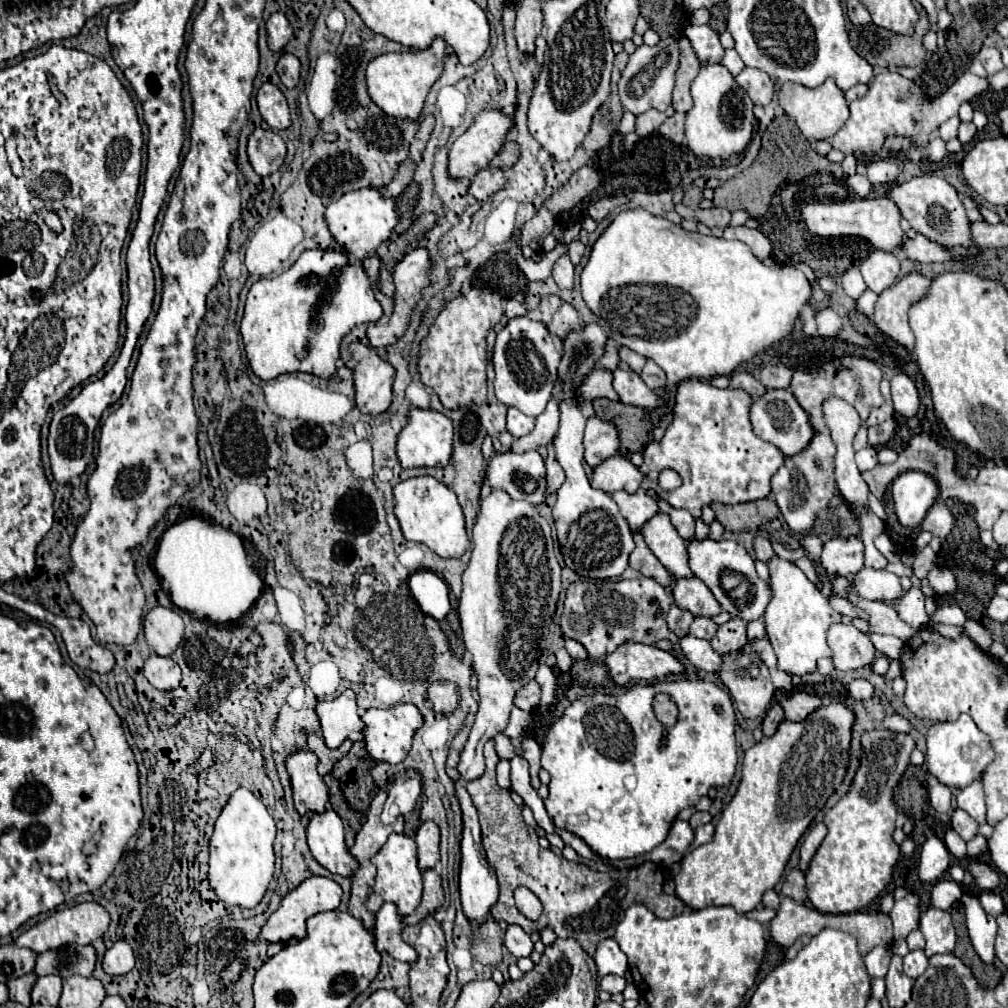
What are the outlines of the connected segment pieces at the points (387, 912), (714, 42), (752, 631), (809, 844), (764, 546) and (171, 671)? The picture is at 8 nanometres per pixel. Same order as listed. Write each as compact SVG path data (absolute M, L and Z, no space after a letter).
M383 904L383 908L377 912L375 918L377 918L377 922L375 922L377 950L389 952L393 958L413 964L417 960L417 952L401 938L403 922L397 914L395 904Z
M687 26L685 28L685 36L691 40L691 46L697 54L697 58L703 64L717 64L723 58L725 48L719 42L719 34L709 26Z
M755 620L747 624L747 638L755 640L755 638L765 638L765 624L763 620Z
M823 822L815 824L815 826L805 834L805 838L803 838L803 842L801 842L801 848L799 848L799 868L801 868L803 872L807 872L807 866L809 866L811 858L813 858L813 854L817 852L819 844L823 842L825 834L827 834L827 828L825 828Z
M755 538L755 540L753 540L753 544L755 544L755 554L757 554L757 558L759 558L759 560L769 562L769 560L775 556L773 546L771 546L771 542L769 542L767 538Z
M149 656L145 660L143 674L157 690L175 690L179 688L182 679L181 668L177 666L177 662L161 656Z

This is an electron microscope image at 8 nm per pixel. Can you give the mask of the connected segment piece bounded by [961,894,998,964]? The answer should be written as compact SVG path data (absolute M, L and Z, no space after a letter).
M965 894L961 902L965 906L967 928L969 928L969 936L975 946L975 952L981 956L985 964L995 964L995 939L998 929L995 918L983 910L979 898L975 896Z

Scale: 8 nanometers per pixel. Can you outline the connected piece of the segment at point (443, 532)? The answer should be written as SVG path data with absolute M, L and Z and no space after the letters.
M431 476L409 478L395 486L395 516L401 524L403 536L413 542L421 542L437 552L441 558L461 558L469 548L469 536L465 532L465 516L451 488Z

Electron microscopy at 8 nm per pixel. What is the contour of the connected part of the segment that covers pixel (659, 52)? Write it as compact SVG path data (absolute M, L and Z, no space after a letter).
M675 36L661 38L655 46L647 44L639 46L631 54L619 82L619 98L623 102L623 108L631 110L633 114L641 114L651 108L665 112L665 108L671 104L677 66L679 66L679 44Z

